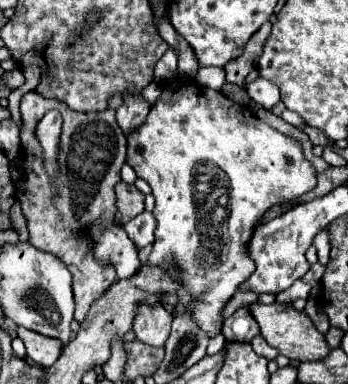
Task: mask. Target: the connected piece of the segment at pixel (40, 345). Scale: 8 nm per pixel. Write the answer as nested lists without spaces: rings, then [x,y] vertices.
[[[18,328],[18,336],[22,338],[24,346],[26,346],[26,354],[32,362],[36,362],[38,366],[52,366],[56,362],[56,358],[60,358],[62,352],[62,344],[56,338],[46,338],[38,332],[32,332],[28,328]]]

